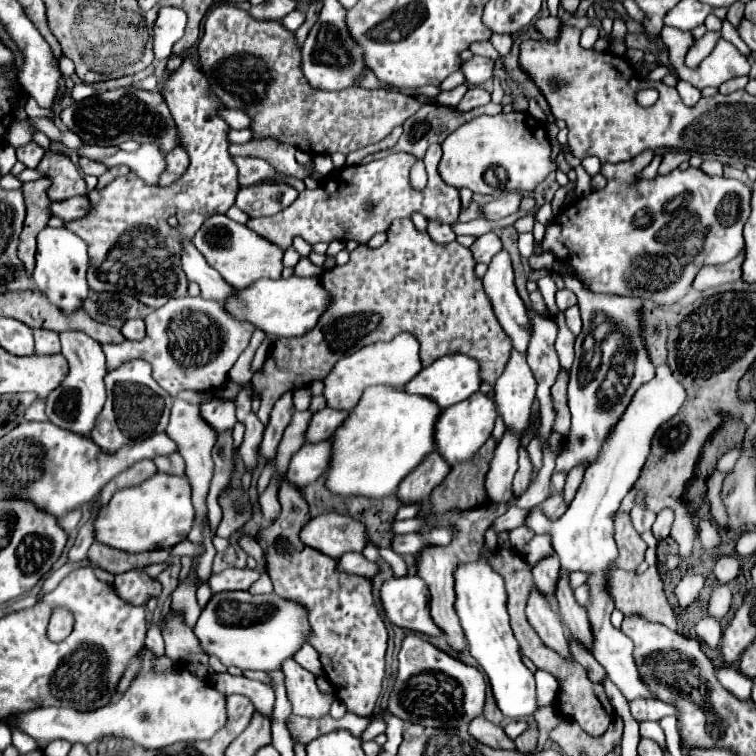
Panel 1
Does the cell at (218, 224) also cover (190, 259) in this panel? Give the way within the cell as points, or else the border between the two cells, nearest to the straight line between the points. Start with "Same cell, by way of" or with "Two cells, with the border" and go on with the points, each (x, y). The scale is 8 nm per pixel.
Two cells, with the border (192, 240), (193, 245), (205, 257), (207, 263), (221, 275), (222, 280), (225, 280), (234, 288)

